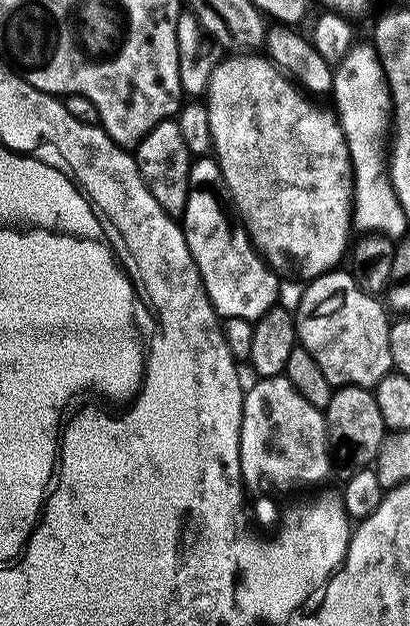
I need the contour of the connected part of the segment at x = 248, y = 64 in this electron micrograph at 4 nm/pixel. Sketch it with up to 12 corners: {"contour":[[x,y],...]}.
{"contour":[[258,53],[206,91],[258,254],[317,279],[351,242],[342,132]]}

